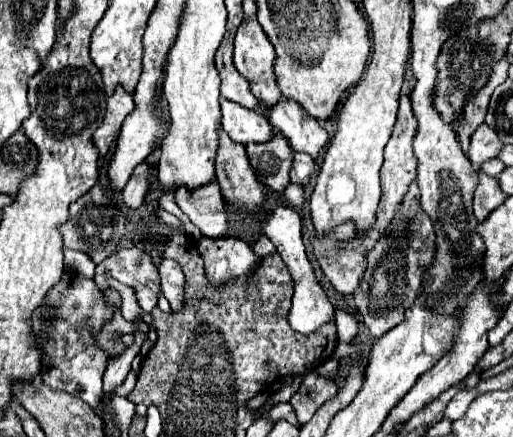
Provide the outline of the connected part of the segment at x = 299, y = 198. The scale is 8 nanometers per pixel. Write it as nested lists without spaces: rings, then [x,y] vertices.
[[[290,183],[287,188],[279,194],[288,203],[297,208],[302,208],[304,203],[304,190],[301,186]]]

